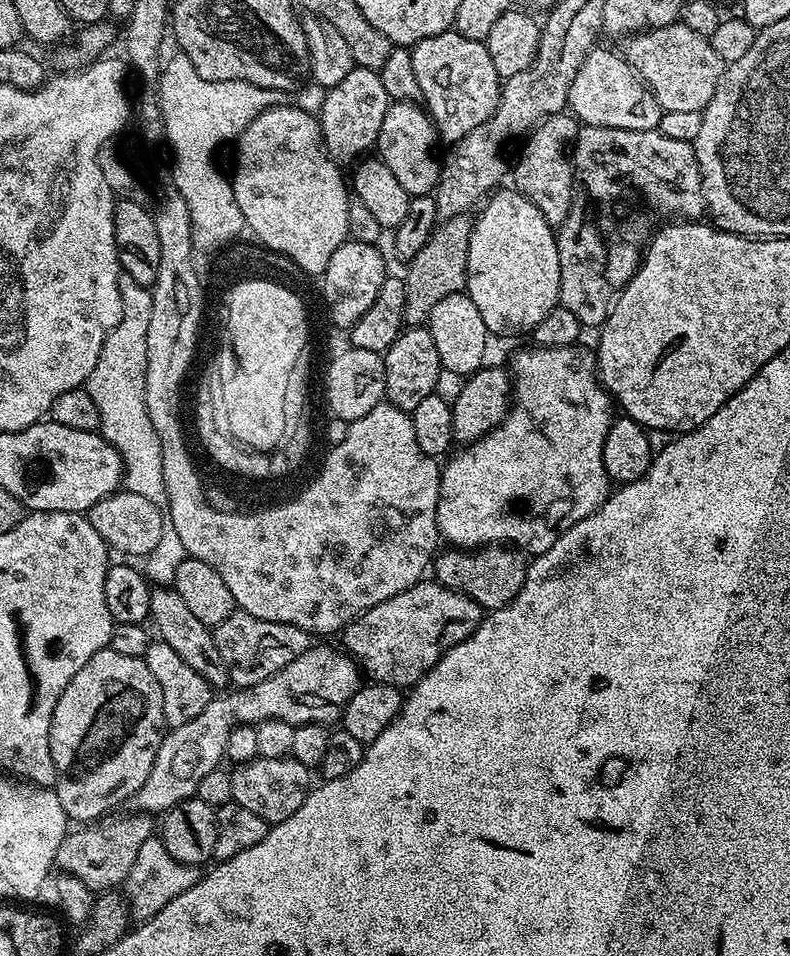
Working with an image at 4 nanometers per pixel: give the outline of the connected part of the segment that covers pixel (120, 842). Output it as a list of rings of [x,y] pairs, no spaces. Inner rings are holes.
[[[135,814],[136,816],[120,816],[117,820],[107,819],[105,822],[92,822],[87,826],[80,826],[77,832],[69,831],[61,845],[58,846],[55,867],[63,875],[73,876],[86,886],[91,888],[93,893],[99,894],[109,890],[116,890],[124,883],[124,879],[130,874],[130,866],[134,866],[134,858],[138,856],[138,846],[154,834],[154,820],[148,814]]]

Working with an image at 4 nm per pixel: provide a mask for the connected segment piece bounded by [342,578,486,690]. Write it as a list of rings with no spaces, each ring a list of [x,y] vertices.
[[[425,578],[410,586],[410,590],[394,594],[394,598],[378,602],[378,606],[370,606],[357,620],[351,620],[342,629],[342,648],[360,665],[369,681],[408,690],[458,642],[466,642],[485,615],[485,609],[470,597]]]

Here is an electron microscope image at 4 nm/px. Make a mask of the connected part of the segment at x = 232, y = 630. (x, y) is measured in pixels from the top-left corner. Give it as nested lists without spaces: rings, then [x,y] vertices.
[[[239,610],[232,612],[230,618],[212,628],[212,637],[216,647],[216,655],[224,669],[228,671],[228,679],[236,688],[254,686],[290,666],[294,658],[306,654],[310,646],[310,634],[293,624],[266,622],[262,618],[254,618],[254,614],[246,614]]]

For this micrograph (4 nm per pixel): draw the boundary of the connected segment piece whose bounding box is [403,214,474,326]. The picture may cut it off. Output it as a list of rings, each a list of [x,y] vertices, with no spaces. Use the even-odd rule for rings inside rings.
[[[468,214],[443,221],[432,233],[430,242],[426,242],[422,250],[418,250],[414,259],[407,261],[408,276],[403,277],[406,286],[405,325],[427,325],[428,315],[442,298],[465,291],[468,282],[468,247],[473,223],[473,217]]]

